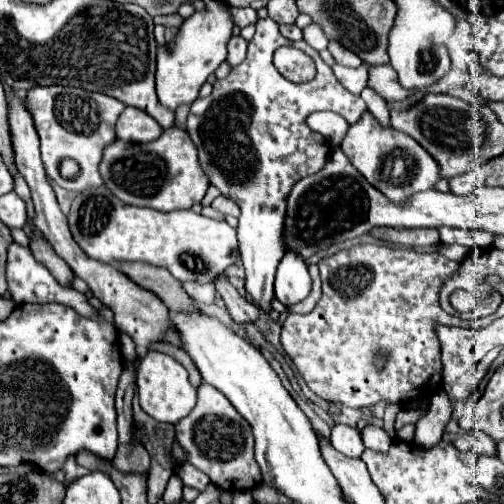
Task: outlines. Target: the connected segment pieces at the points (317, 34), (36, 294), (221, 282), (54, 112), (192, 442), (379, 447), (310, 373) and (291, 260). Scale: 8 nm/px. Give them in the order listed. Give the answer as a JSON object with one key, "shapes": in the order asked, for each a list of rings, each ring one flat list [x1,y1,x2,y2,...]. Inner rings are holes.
{"shapes":[[[311,24,311,26,307,26,305,30,303,30,303,40,309,44,309,46,313,46,315,50,325,50,327,48,327,44,329,44,329,40,325,38,325,34,323,34,323,30,317,26,317,24]],[[11,244,9,246,9,254,7,254,7,290,13,298,15,304,43,304,43,302,57,302,73,308,78,314,97,320,99,318,98,311,93,308,85,294,73,290,73,288,63,288,59,286,59,282,51,276,49,270,45,270,43,264,39,264,29,248,23,248,19,244]],[[221,272,221,276,217,276,217,280,213,282,213,286,221,294,221,298,225,300,227,310,231,312,231,316,233,316,235,322,253,322,257,318,257,308,253,304,249,304,243,296,239,296,239,292,229,282,229,278,225,276,225,272]],[[37,86,27,92,29,112,33,112,33,122,41,138,41,156,47,176,57,182,61,188,81,192,85,188,101,186,101,176,97,166,101,162,101,152,111,144,115,136,115,122,125,110,125,104,97,92,87,92,83,88,65,88,65,86],[61,158,73,158,79,164,79,174,73,180,61,178,59,162]],[[201,384,197,388,197,404,185,420,175,424,175,436,189,452,189,464,205,472,221,490,249,490,261,482,261,470,253,456,251,426,211,384]],[[369,424,361,430,361,438,363,438,365,448,375,450,375,452,387,452,389,446,393,444,393,440,387,436,387,432,383,428,369,426]],[[357,244,323,258,319,262,323,296,313,312,287,316,281,332,283,350,293,360,311,392,329,402,339,402,349,408,369,408,381,400,387,404,431,400,431,396,441,388,441,348,435,324,447,322,459,326,461,322,439,306,441,284,445,284,457,268,461,268,461,262,447,260,441,254,417,254,409,248,389,248,381,244],[377,354,385,356,383,368,375,364]],[[285,252,275,274,275,296,281,304,297,304,311,292,307,262,299,252]]]}

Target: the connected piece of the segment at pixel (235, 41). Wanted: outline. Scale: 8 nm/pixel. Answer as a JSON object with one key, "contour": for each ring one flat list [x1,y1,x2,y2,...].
{"contour":[[233,36,229,40,229,54,227,54,227,64,233,68,239,64,241,58,245,58,247,52,247,40,243,40,241,36]]}

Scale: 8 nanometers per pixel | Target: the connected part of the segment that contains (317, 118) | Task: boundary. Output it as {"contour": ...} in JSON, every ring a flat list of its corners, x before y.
{"contour":[[313,112,307,124,311,130,325,136,331,146,339,146,349,128,347,120,335,112]]}

